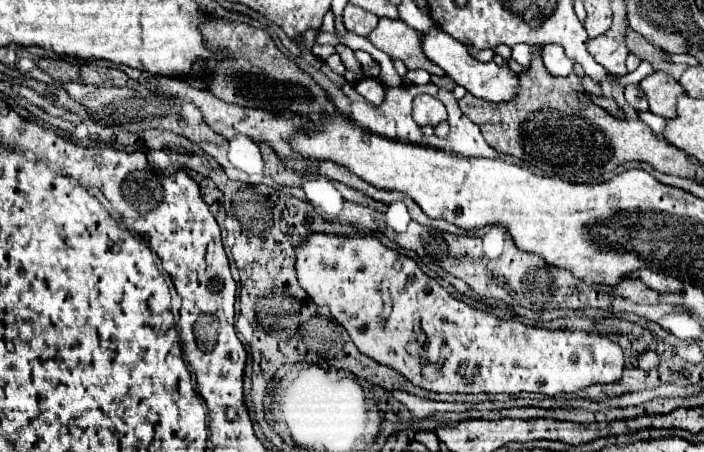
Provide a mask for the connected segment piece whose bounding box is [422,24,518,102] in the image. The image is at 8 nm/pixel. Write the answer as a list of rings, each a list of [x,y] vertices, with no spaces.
[[[436,24],[430,26],[428,32],[422,34],[422,50],[426,54],[426,58],[430,58],[434,64],[438,64],[444,74],[448,78],[452,78],[456,84],[464,86],[470,94],[484,98],[488,102],[508,102],[518,88],[518,80],[512,74],[512,70],[504,64],[504,66],[496,66],[496,62],[480,62],[476,60],[468,48],[460,42],[456,42],[454,38],[450,38],[444,30],[440,30]]]

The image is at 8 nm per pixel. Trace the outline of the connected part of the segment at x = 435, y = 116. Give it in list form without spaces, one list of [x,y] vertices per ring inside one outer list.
[[[418,94],[414,98],[414,108],[412,108],[412,118],[418,126],[436,126],[448,118],[446,108],[442,102],[430,94]]]

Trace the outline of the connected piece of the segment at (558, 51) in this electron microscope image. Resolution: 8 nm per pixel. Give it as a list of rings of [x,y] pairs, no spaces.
[[[558,44],[542,46],[542,62],[552,76],[568,76],[574,66],[574,62],[564,54],[562,46]]]

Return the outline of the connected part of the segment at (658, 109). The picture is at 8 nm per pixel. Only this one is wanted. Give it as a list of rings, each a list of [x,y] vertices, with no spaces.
[[[654,72],[646,76],[638,88],[646,94],[650,112],[664,118],[672,118],[676,114],[676,98],[684,92],[682,86],[666,72]]]

